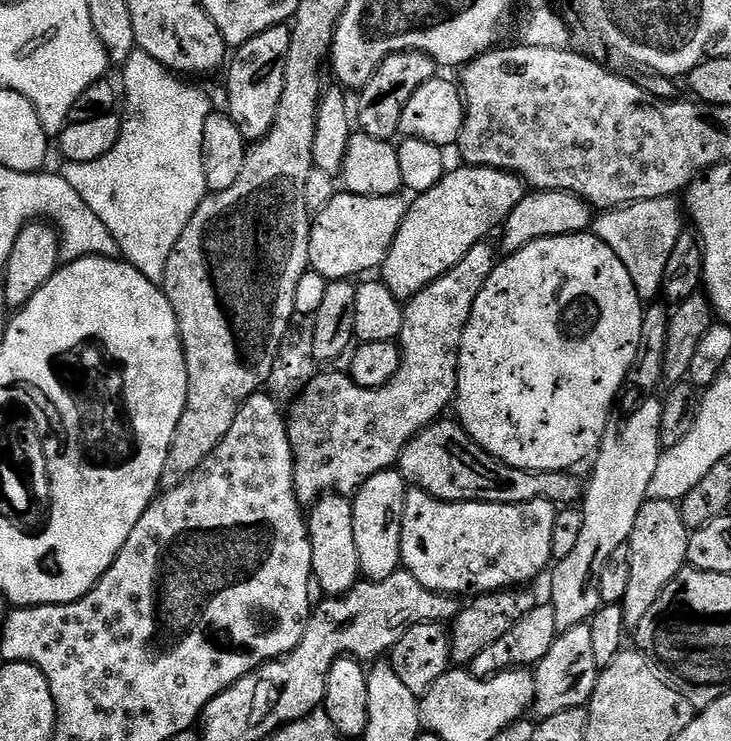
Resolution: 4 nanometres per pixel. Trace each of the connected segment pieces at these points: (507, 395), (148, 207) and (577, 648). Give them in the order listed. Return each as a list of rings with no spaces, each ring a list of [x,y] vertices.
[[[580,232],[577,236],[547,236],[538,242],[530,242],[530,246],[522,250],[505,255],[482,286],[466,330],[462,334],[460,367],[456,369],[455,419],[464,427],[468,437],[478,446],[482,446],[482,450],[510,466],[518,466],[518,470],[567,472],[575,469],[575,464],[582,463],[588,455],[589,459],[599,449],[600,439],[608,429],[610,417],[613,415],[612,403],[615,402],[624,379],[629,379],[632,367],[636,364],[636,355],[642,342],[644,310],[645,305],[640,300],[622,259],[610,250],[606,242],[588,232]]]
[[[135,51],[132,57],[122,65],[124,72],[124,88],[122,84],[122,122],[121,134],[114,148],[108,154],[92,162],[78,162],[77,164],[65,163],[62,168],[62,174],[66,178],[66,182],[70,182],[70,186],[74,186],[74,190],[78,190],[78,195],[82,197],[82,202],[86,202],[86,206],[90,206],[90,210],[94,210],[94,214],[98,214],[98,218],[102,218],[102,223],[106,226],[106,230],[110,230],[110,234],[114,234],[114,242],[118,242],[120,247],[120,256],[127,263],[132,264],[142,274],[146,274],[146,278],[150,278],[150,282],[163,285],[164,275],[166,274],[166,262],[170,262],[170,254],[178,246],[178,238],[182,238],[182,230],[186,230],[186,226],[190,222],[190,218],[194,218],[194,214],[198,210],[198,206],[204,201],[205,196],[209,195],[208,183],[206,182],[206,166],[202,162],[202,130],[206,130],[206,118],[213,112],[214,104],[212,100],[200,88],[195,88],[192,84],[187,84],[187,79],[181,78],[179,75],[173,74],[164,65],[158,63],[154,58],[150,58],[142,51]]]
[[[588,623],[573,628],[563,629],[557,635],[554,646],[550,646],[550,654],[535,665],[536,698],[534,712],[540,720],[550,718],[550,714],[562,714],[562,710],[574,710],[587,705],[594,694],[594,686],[598,682],[602,669],[594,662],[594,650]]]

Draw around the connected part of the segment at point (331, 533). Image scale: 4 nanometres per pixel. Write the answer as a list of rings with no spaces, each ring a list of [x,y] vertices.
[[[325,494],[311,505],[306,519],[312,551],[312,578],[318,582],[325,597],[342,597],[361,579],[358,545],[354,542],[352,500],[346,496]]]

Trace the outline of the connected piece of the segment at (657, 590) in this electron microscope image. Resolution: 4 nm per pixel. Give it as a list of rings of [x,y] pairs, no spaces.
[[[645,500],[638,518],[634,518],[634,530],[628,543],[630,558],[630,582],[626,585],[626,594],[622,601],[624,627],[634,630],[650,606],[658,602],[662,590],[674,582],[676,575],[688,564],[688,538],[690,529],[684,524],[679,503],[670,500]]]

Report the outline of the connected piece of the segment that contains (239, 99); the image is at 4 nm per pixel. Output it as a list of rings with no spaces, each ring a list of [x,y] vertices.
[[[287,23],[262,30],[250,42],[239,45],[231,53],[228,72],[227,115],[242,130],[245,141],[255,142],[263,138],[274,126],[274,114],[278,114],[278,102],[282,98],[282,86],[286,82],[286,58],[290,54],[292,30]]]

